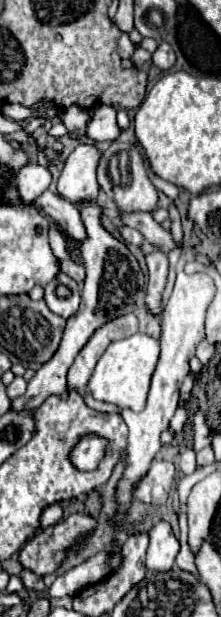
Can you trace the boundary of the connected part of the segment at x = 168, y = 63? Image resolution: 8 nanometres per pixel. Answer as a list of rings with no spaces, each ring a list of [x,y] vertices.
[[[160,43],[160,47],[152,53],[152,61],[158,69],[162,71],[168,71],[174,63],[176,63],[176,55],[172,51],[172,47],[168,43]]]

